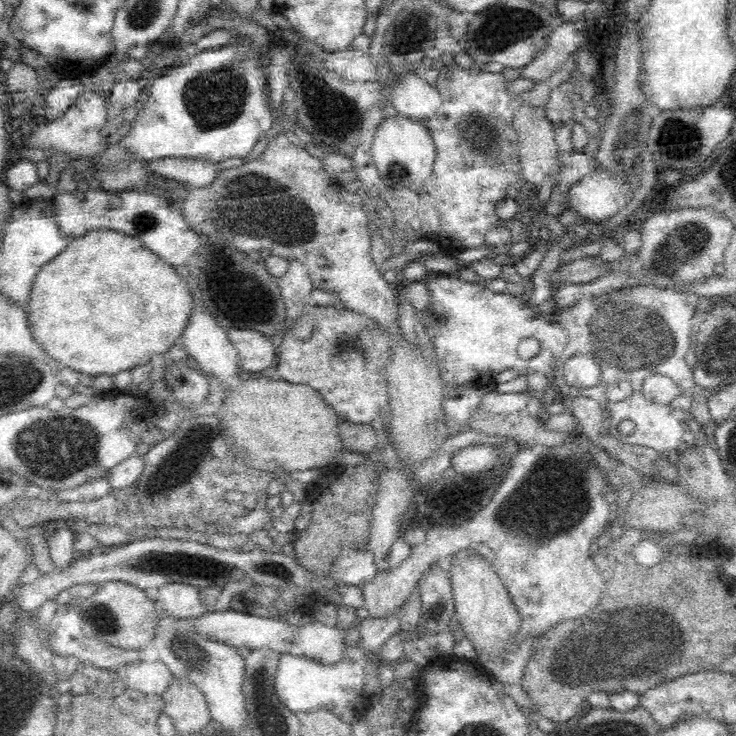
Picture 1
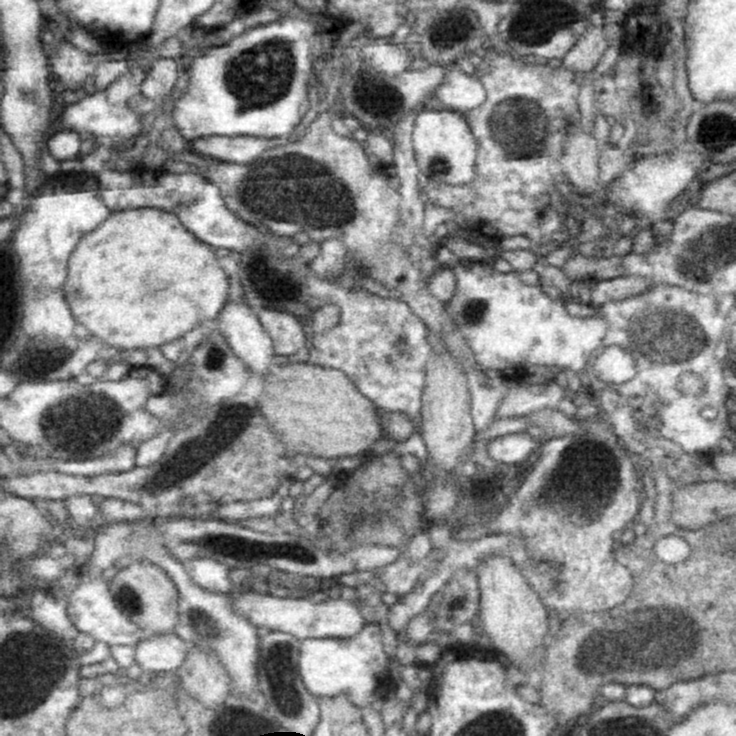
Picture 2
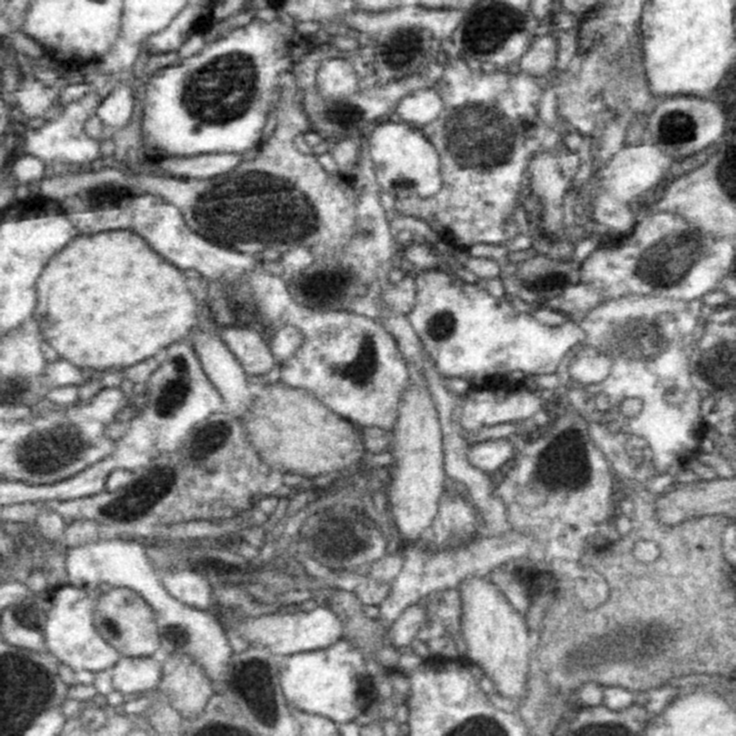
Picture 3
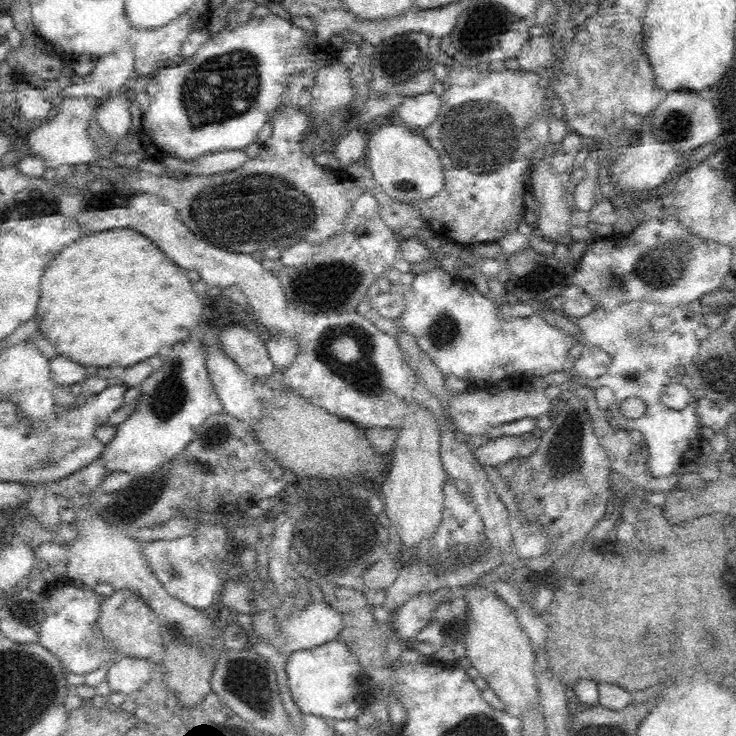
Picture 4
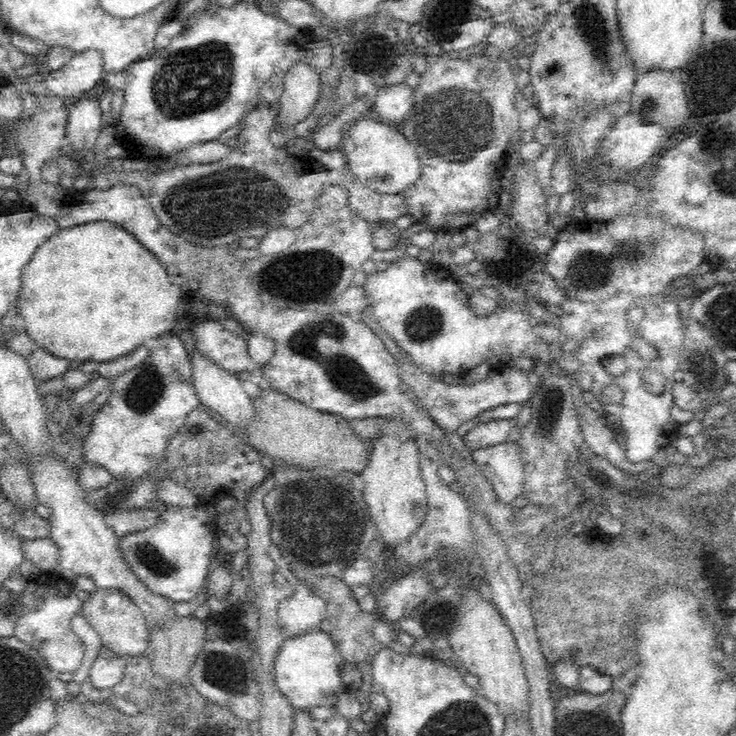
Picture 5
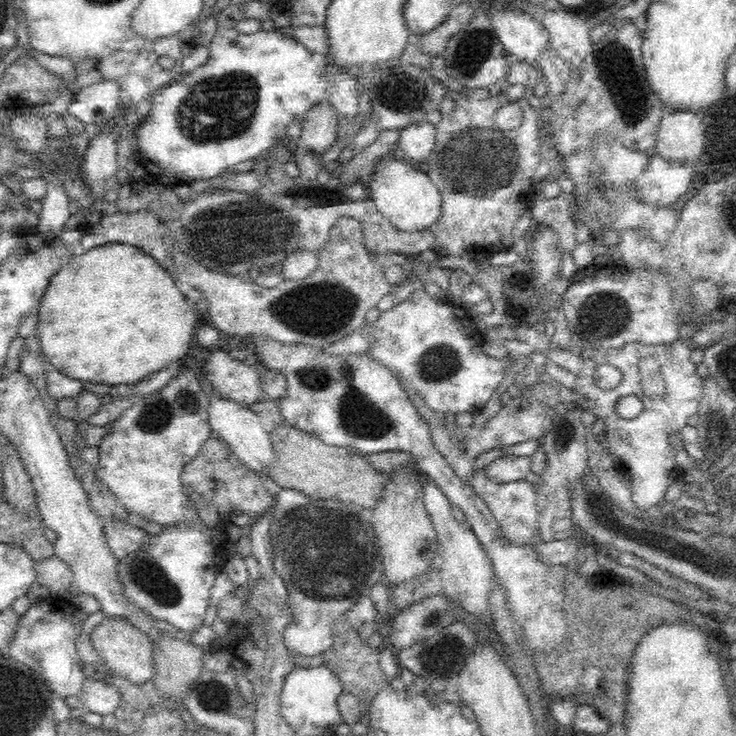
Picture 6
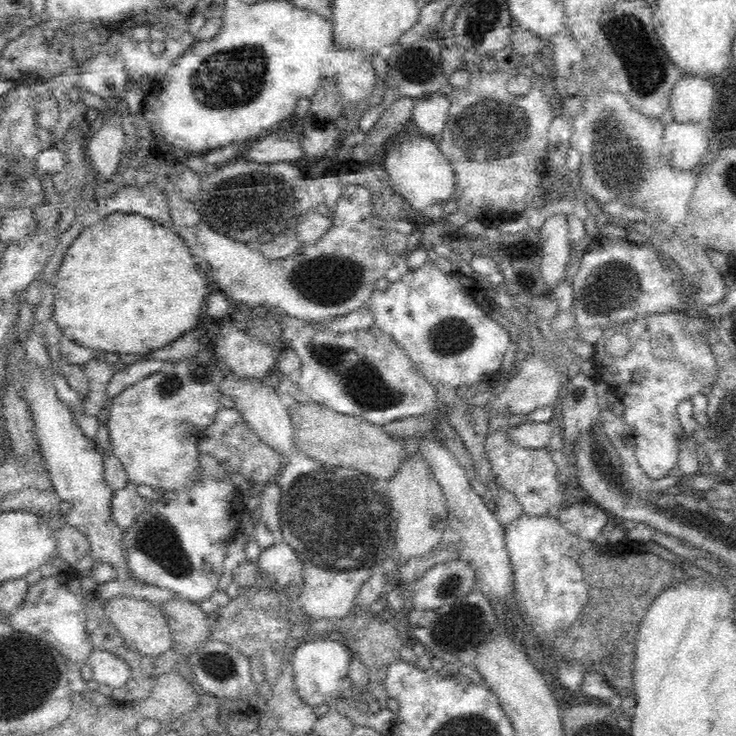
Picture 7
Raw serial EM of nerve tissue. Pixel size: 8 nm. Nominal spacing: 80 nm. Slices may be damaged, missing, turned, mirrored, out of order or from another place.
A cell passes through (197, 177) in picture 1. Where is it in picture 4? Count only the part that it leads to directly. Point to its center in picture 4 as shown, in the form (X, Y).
(209, 165)

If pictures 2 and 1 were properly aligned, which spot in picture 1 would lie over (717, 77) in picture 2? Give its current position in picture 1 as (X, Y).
(675, 78)

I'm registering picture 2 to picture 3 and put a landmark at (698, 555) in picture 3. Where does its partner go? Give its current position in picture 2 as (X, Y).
(722, 554)

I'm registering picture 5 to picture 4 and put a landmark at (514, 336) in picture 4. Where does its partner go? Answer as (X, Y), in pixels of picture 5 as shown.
(491, 323)

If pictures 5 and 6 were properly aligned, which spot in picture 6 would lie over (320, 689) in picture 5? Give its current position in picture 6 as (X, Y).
(321, 721)

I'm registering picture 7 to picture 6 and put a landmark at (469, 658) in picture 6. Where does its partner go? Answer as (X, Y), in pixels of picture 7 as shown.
(482, 628)

